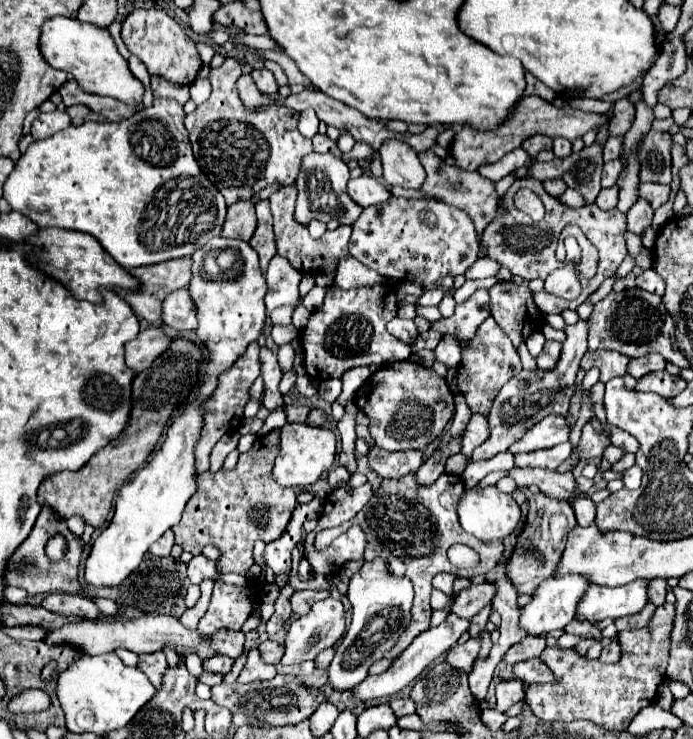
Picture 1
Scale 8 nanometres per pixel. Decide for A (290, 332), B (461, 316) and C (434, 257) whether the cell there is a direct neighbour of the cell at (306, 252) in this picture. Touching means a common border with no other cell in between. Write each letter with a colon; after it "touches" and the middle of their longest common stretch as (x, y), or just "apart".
A: apart
B: apart
C: touches (349, 239)

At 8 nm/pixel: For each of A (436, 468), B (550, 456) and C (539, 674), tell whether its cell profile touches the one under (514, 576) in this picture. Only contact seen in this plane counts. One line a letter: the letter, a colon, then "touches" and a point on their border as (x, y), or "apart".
A: apart
B: apart
C: apart

